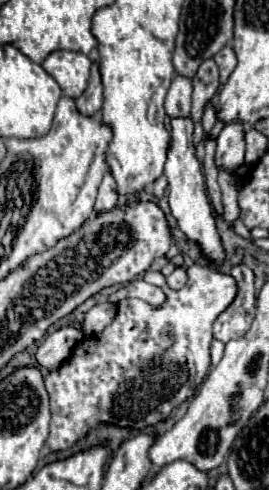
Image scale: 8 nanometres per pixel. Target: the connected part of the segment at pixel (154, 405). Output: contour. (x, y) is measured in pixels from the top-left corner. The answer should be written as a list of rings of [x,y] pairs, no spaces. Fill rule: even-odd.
[[[194,263],[188,269],[188,283],[180,291],[170,289],[166,285],[166,277],[160,271],[146,271],[144,279],[148,283],[156,283],[164,291],[166,301],[162,305],[152,307],[140,299],[122,299],[118,303],[114,321],[102,333],[82,339],[58,369],[46,373],[44,385],[50,395],[52,413],[46,447],[52,453],[70,449],[98,425],[116,425],[138,431],[154,427],[156,423],[168,419],[168,415],[178,405],[190,399],[206,379],[210,369],[212,323],[236,297],[234,277]]]

